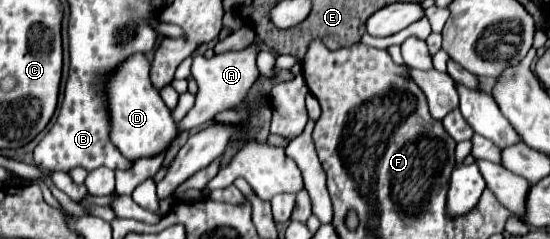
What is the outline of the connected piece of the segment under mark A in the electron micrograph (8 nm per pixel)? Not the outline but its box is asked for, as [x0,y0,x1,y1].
[180,45,258,131]

